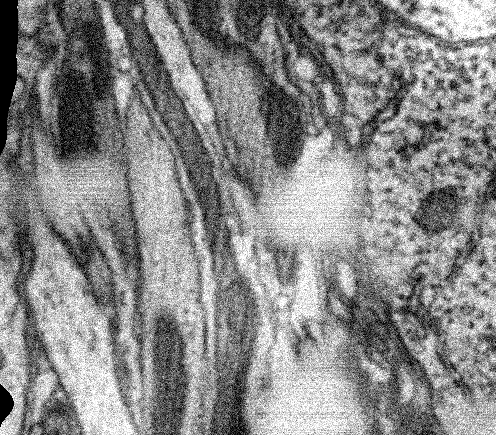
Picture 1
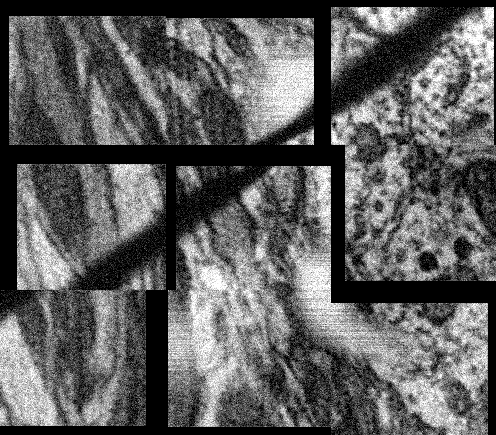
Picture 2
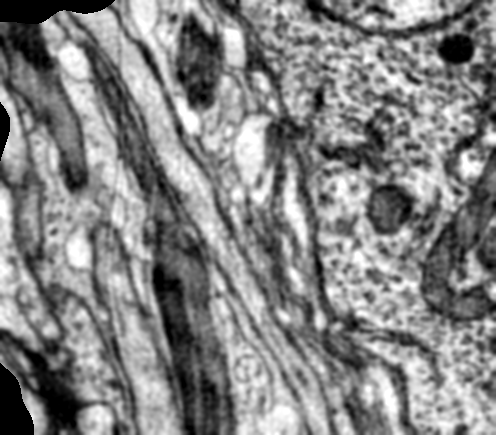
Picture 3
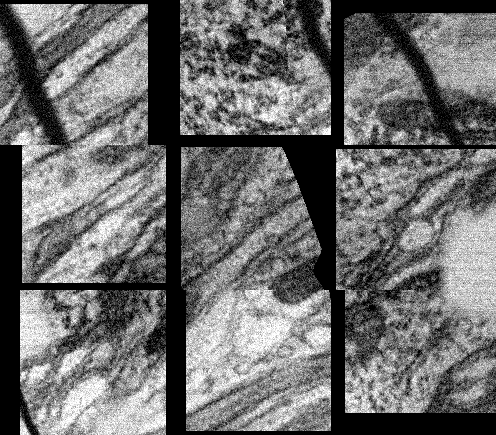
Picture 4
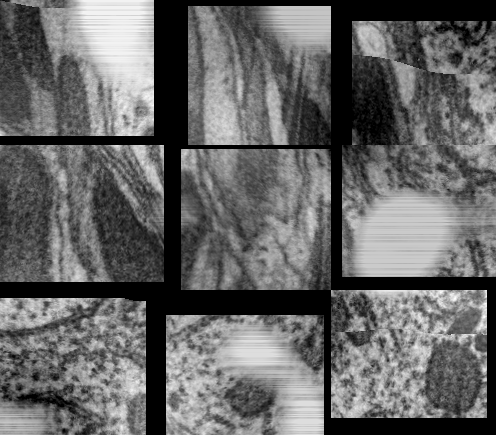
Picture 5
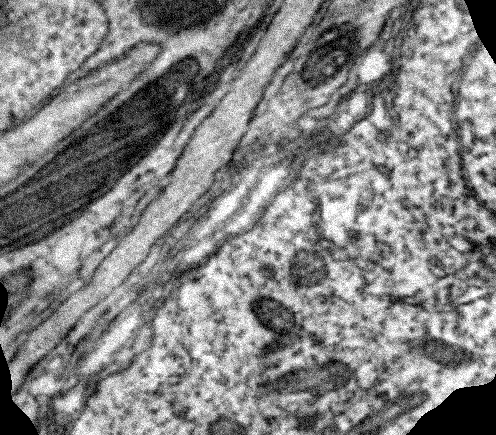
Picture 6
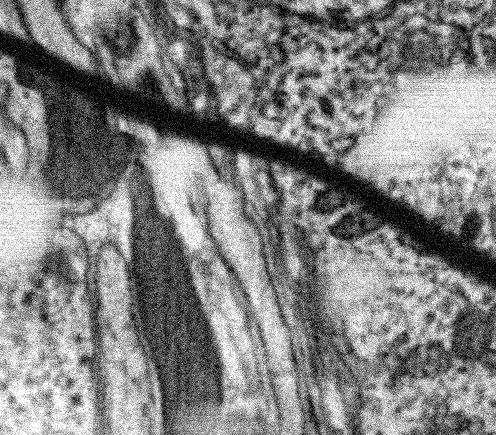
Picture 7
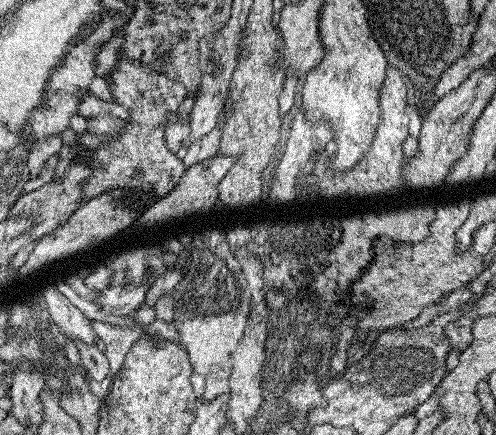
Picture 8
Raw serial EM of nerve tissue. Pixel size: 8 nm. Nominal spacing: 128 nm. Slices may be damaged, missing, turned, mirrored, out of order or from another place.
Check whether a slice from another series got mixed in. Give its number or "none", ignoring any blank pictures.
8

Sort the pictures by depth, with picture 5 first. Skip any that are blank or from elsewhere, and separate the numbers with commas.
5, 2, 1, 4, 3, 6, 7

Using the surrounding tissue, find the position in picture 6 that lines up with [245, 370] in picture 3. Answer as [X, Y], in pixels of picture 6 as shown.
[107, 211]

